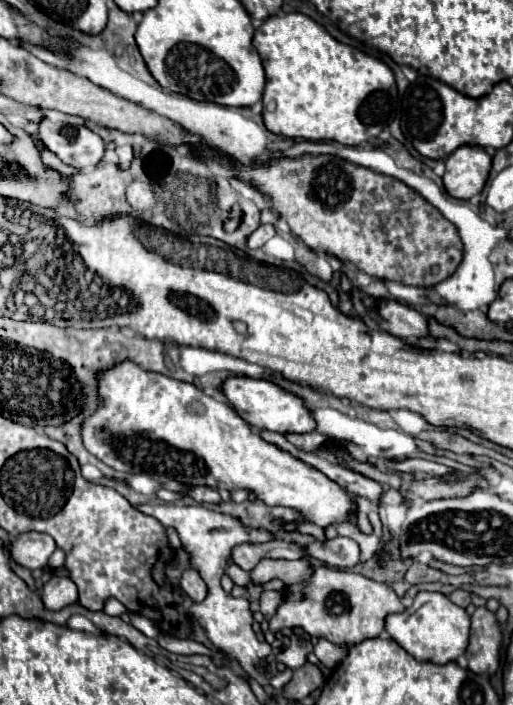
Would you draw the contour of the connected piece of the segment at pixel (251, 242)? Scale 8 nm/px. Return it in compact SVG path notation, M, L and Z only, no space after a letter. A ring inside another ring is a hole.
M262 224L262 226L248 238L248 246L250 246L250 248L262 248L274 234L276 234L276 230L274 230L272 224Z

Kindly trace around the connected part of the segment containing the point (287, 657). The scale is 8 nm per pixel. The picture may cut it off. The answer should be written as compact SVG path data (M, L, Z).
M292 635L289 646L278 653L275 660L286 664L292 670L300 668L306 662L306 642L300 636Z

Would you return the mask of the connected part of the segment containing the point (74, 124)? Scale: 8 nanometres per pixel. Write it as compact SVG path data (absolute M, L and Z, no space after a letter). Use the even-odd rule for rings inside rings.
M64 114L60 120L42 118L38 136L64 164L74 168L92 168L104 156L104 142L94 134L84 118Z

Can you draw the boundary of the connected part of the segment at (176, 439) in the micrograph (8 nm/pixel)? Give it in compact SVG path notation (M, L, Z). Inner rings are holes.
M122 362L102 372L100 408L84 422L82 438L90 454L120 472L154 474L160 482L178 480L214 490L244 488L268 506L286 506L308 522L326 528L358 518L358 498L320 470L260 438L238 412L206 396L194 384L146 372Z

